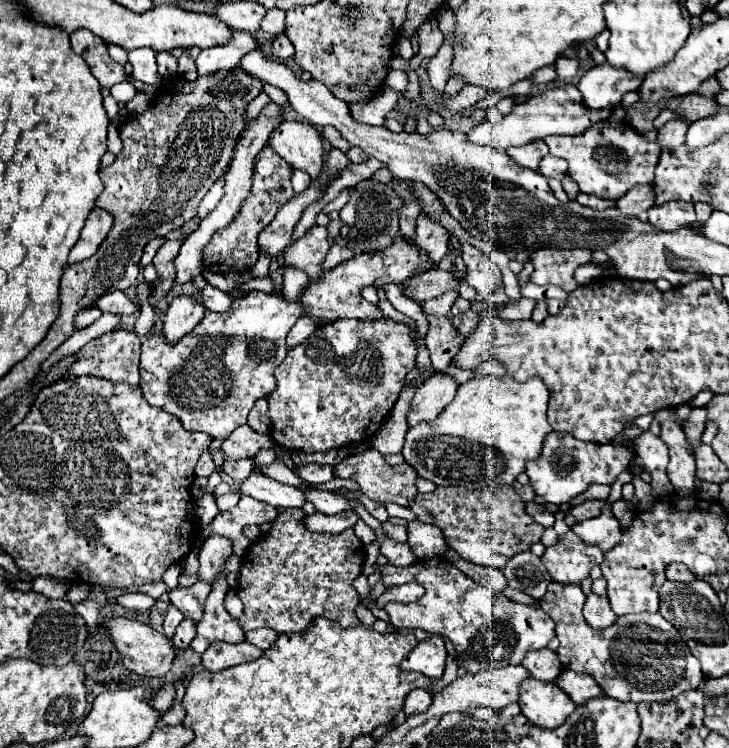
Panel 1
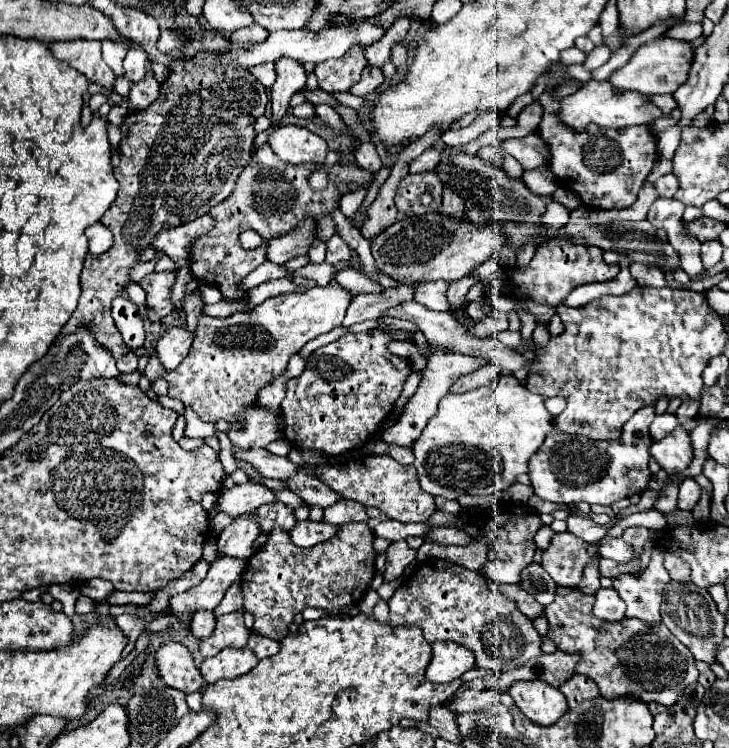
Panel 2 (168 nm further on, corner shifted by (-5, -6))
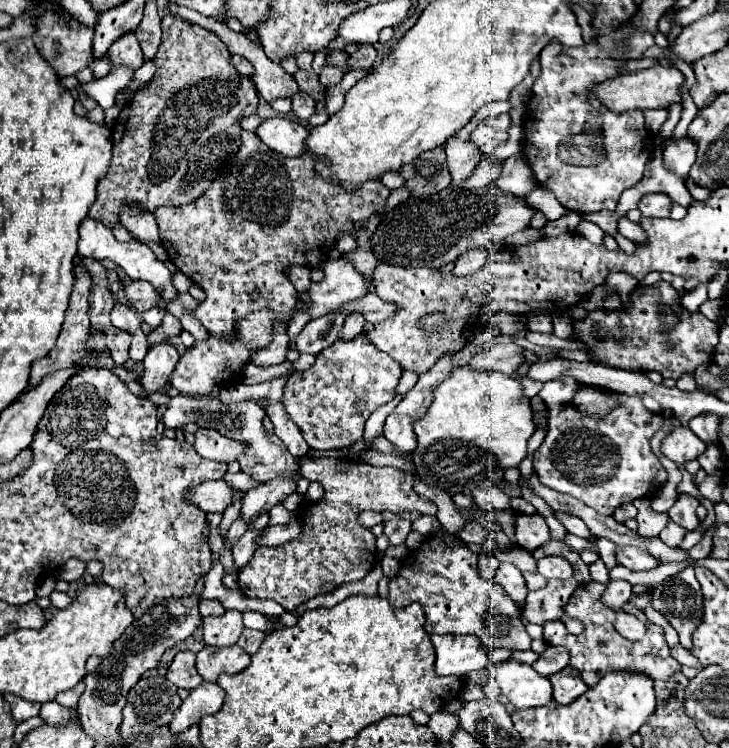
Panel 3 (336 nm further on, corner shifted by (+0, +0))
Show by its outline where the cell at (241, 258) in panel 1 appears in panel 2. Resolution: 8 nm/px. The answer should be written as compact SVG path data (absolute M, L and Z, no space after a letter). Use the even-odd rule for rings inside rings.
M268 144L256 150L252 154L248 166L240 174L236 188L228 200L212 208L212 216L216 220L214 228L198 238L192 244L192 258L190 258L190 270L194 278L218 286L224 298L244 298L244 292L238 290L238 282L248 276L254 268L258 268L266 260L266 246L246 250L240 244L240 232L244 230L254 230L258 232L264 240L270 240L272 236L290 232L302 218L304 214L314 214L314 218L322 214L330 214L334 208L338 208L340 192L334 186L336 182L356 182L358 186L370 184L372 182L372 172L358 168L356 164L352 166L340 166L336 164L330 170L330 184L328 190L312 190L306 182L308 174L316 168L316 164L288 164L280 160Z

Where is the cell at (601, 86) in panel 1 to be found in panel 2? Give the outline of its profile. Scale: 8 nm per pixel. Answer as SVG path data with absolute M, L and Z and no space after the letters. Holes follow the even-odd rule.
M656 38L642 44L630 62L618 70L614 70L608 78L614 92L636 90L640 94L674 94L676 88L688 78L688 68L692 64L692 46L688 42L670 40L670 38Z

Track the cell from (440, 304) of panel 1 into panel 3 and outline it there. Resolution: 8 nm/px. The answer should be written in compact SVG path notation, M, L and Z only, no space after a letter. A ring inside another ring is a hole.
M475 248L475 250L467 250L467 254L461 254L459 260L455 260L453 274L455 274L455 276L467 276L467 274L473 274L475 270L479 270L479 268L485 264L485 260L487 260L489 254L491 254L489 250L479 250L479 248Z

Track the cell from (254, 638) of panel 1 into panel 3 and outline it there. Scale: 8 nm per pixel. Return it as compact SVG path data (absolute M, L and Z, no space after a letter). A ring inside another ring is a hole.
M245 628L245 630L241 632L237 644L239 644L247 654L255 654L255 652L259 650L263 638L265 638L263 632L259 632L259 630L251 630L251 628Z

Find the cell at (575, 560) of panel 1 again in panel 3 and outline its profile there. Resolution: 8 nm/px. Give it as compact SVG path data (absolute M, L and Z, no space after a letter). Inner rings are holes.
M545 556L545 558L541 558L537 562L537 570L545 578L571 578L573 576L573 568L571 568L569 560L563 558L563 556Z

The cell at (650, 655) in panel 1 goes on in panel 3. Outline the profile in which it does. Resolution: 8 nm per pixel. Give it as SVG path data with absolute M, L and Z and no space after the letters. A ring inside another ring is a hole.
M593 582L579 584L575 594L571 596L571 602L567 602L567 606L565 606L565 614L571 618L577 618L585 626L585 630L579 636L573 636L567 632L567 628L561 620L547 622L543 626L545 642L553 644L553 646L561 644L561 646L569 648L571 666L579 670L579 674L581 674L583 682L587 682L587 686L595 686L611 670L645 672L653 680L657 680L657 678L665 680L671 674L679 672L681 664L671 658L669 646L665 642L661 628L647 622L647 634L645 634L645 640L641 640L641 642L629 642L623 636L619 636L619 632L611 626L611 610L607 610L607 606L597 596L597 594L603 594L603 590L605 590L605 584L593 584Z

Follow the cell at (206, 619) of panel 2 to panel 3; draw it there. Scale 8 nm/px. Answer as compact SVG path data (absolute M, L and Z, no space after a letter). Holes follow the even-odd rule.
M203 598L201 604L199 604L199 612L201 612L203 618L205 616L221 616L221 614L225 614L225 608L219 600L205 600Z

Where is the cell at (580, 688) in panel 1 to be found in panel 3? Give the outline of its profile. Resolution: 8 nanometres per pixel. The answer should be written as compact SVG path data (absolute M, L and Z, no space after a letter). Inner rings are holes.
M563 668L561 672L555 672L549 676L553 684L553 700L559 704L571 704L577 700L589 686L579 678L577 670L573 668Z

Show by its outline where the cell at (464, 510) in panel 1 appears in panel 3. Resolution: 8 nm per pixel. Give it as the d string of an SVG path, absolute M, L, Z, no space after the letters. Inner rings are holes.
M505 564L505 570L497 570L495 580L499 586L503 586L503 590L511 596L511 600L517 606L523 606L525 596L527 596L527 588L525 588L523 574L513 564Z

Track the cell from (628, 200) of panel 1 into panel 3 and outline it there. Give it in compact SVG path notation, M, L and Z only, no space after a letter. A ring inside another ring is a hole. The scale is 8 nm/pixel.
M683 136L677 142L663 148L663 164L667 170L673 170L679 176L687 178L693 162L695 162L695 154L697 154L695 142L691 142L691 138Z

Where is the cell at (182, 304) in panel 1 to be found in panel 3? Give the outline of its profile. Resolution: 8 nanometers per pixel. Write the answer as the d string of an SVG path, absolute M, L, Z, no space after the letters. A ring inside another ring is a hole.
M167 342L153 346L147 352L147 356L143 360L145 370L139 378L141 388L143 388L143 396L149 396L153 392L163 390L163 386L169 382L169 374L173 372L177 360L179 360L177 350L173 346L169 346Z

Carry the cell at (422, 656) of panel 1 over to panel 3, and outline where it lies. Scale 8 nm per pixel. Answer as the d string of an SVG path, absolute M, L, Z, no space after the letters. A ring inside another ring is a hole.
M431 634L431 642L435 646L435 672L439 676L455 674L467 676L473 670L481 670L489 662L489 652L479 644L477 636L461 634L461 636L439 636Z

